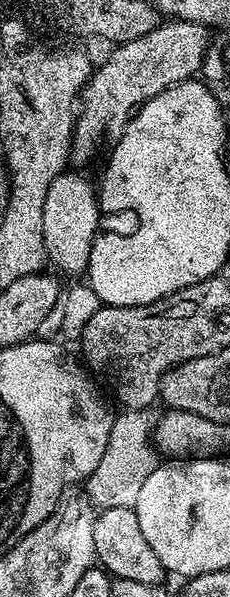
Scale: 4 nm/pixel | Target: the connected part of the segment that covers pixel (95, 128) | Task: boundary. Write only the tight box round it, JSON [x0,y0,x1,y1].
[71,20,209,164]

